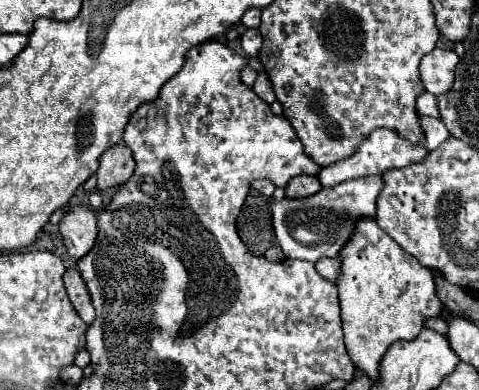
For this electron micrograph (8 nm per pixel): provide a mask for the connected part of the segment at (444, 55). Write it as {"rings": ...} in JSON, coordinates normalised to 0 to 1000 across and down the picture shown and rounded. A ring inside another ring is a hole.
{"rings":[[[908,123],[879,154],[879,210],[891,236],[904,246],[937,236],[950,200],[950,169],[958,159],[958,144],[946,128]]]}

